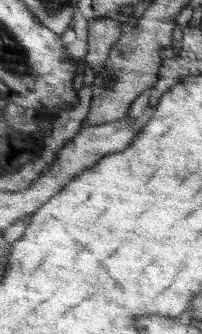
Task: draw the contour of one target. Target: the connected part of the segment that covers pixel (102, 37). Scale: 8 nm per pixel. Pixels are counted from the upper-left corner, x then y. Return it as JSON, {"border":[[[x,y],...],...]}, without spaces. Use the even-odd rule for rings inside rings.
{"border":[[[108,18],[93,20],[90,24],[90,53],[87,56],[88,68],[84,77],[91,80],[105,70],[113,46],[123,37],[120,23]]]}

